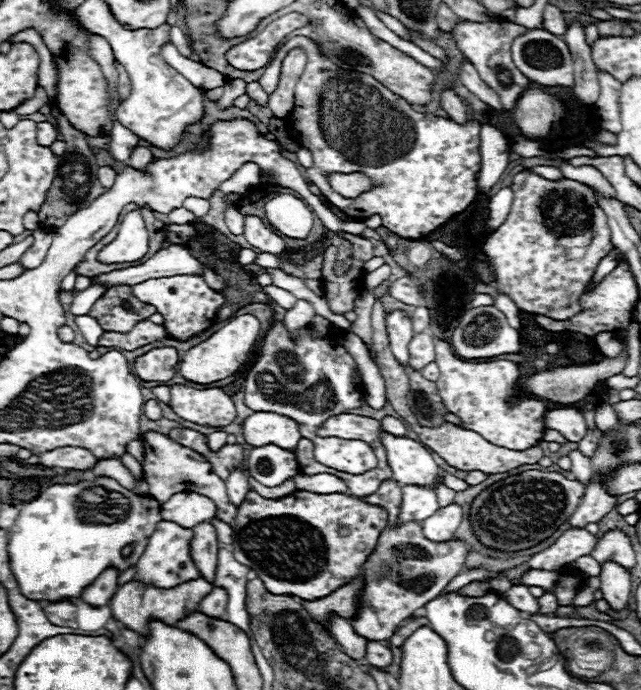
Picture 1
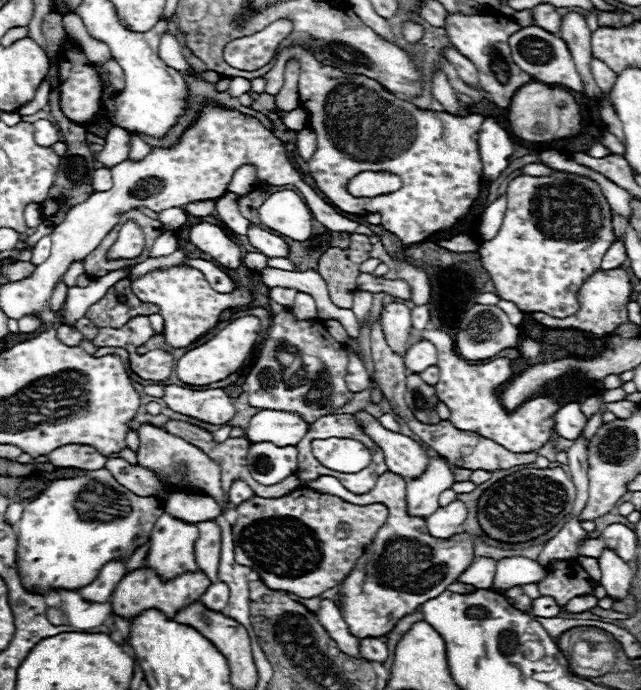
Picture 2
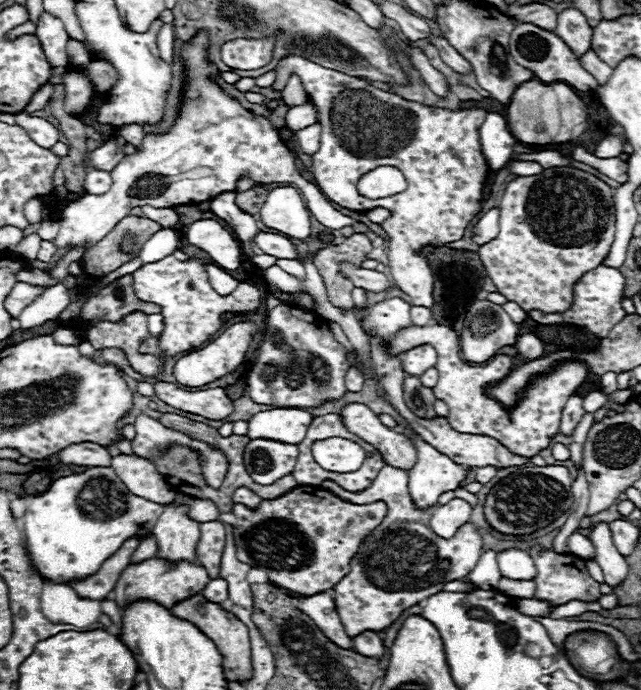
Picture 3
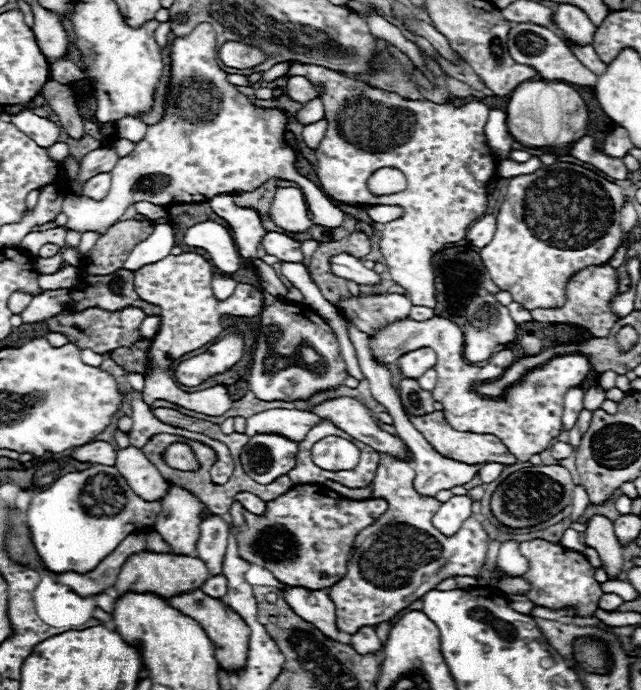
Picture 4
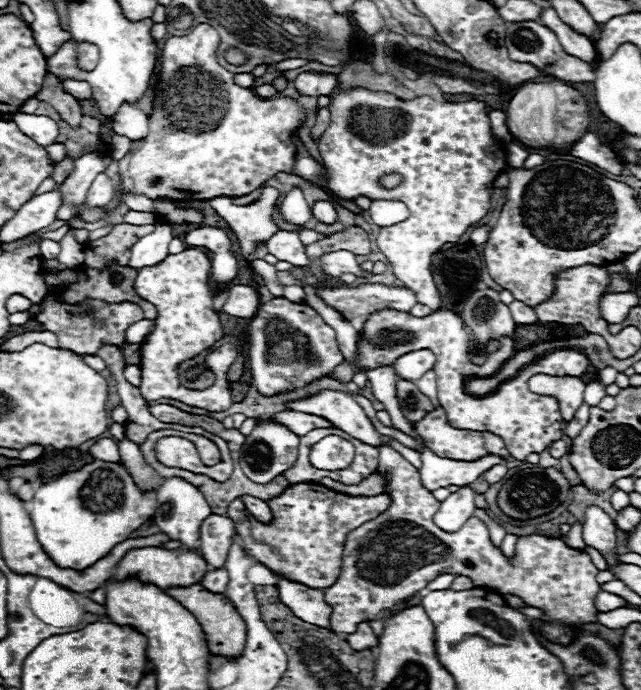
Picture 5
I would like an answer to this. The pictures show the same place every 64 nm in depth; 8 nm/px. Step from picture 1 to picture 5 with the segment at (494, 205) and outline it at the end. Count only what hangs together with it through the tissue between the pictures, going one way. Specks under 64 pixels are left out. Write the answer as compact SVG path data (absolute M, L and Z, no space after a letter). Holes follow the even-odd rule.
M488 224L476 226L476 228L472 230L472 234L470 234L470 242L472 242L472 244L476 244L476 246L486 244L486 240L488 240L488 238L490 238L490 228L488 228Z

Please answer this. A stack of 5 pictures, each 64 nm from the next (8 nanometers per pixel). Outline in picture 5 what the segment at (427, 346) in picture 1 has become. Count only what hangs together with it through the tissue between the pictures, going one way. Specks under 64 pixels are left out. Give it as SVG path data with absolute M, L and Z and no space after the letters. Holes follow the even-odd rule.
M414 350L408 352L404 356L400 356L392 366L396 370L396 374L404 380L418 380L424 372L432 370L436 362L436 356L430 350Z

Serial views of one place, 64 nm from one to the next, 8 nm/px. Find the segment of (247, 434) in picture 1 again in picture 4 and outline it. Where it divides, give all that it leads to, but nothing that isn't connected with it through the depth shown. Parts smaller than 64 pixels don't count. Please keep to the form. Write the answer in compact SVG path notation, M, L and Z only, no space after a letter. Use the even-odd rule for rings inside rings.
M274 408L260 414L254 414L246 420L246 434L278 434L288 440L300 442L304 440L306 432L312 424L320 422L320 418L306 410L288 410L288 408Z

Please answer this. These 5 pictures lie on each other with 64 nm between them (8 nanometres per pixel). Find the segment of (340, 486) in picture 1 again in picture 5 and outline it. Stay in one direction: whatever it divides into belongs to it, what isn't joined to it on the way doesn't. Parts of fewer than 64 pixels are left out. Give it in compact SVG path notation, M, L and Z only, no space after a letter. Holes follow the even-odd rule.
M380 448L378 472L386 478L384 492L392 496L392 504L378 518L348 534L342 574L336 584L324 590L326 602L332 604L332 630L348 634L346 640L352 648L376 648L378 636L366 622L382 620L382 612L394 610L400 602L410 600L440 574L468 576L478 588L490 586L498 594L516 594L528 606L542 608L548 616L544 636L560 640L562 644L570 640L564 628L597 622L594 598L601 590L596 581L598 568L586 552L568 548L558 538L522 536L516 544L516 558L510 564L500 548L492 546L486 524L476 516L468 518L466 524L452 534L436 528L432 516L438 510L438 500L420 484L418 470L394 448Z

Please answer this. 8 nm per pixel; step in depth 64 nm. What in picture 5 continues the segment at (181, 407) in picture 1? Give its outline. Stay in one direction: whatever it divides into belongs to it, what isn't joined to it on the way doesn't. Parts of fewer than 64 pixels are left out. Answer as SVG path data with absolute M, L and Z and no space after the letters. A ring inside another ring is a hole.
M188 248L180 254L170 254L160 264L138 270L134 282L138 296L158 308L156 328L148 334L148 338L142 344L140 392L146 402L170 398L208 412L222 412L233 404L230 382L224 376L218 376L218 380L210 388L188 390L180 384L178 375L178 364L182 364L184 358L196 356L198 352L210 348L216 340L222 338L222 324L218 316L220 312L214 312L208 276L210 276L210 258L194 248ZM238 284L230 290L230 296L220 308L220 312L238 318L252 318L258 312L258 308L260 308L260 294L252 286Z

